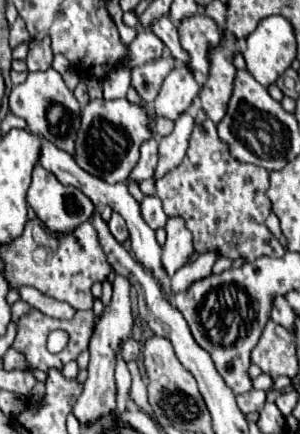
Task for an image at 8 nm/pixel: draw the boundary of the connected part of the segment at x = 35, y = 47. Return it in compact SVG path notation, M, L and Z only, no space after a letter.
M42 39L42 41L30 41L30 51L28 51L28 71L42 71L48 69L52 65L54 53L50 49L50 39Z

